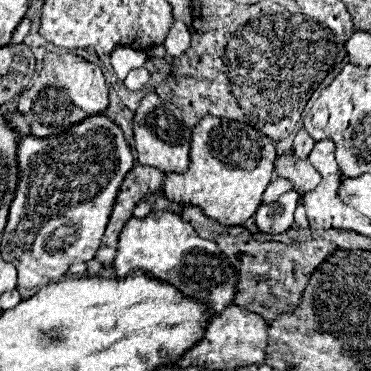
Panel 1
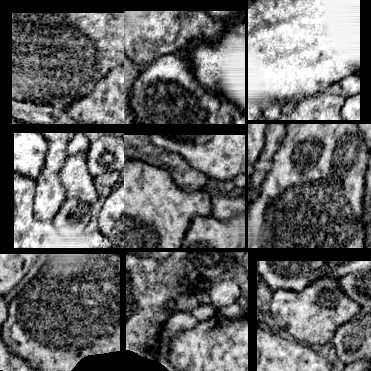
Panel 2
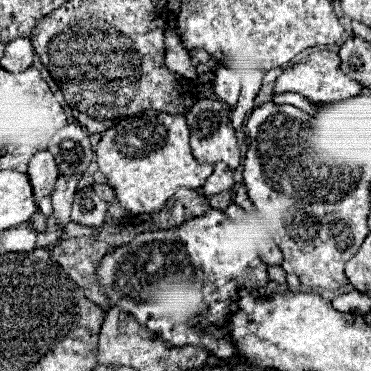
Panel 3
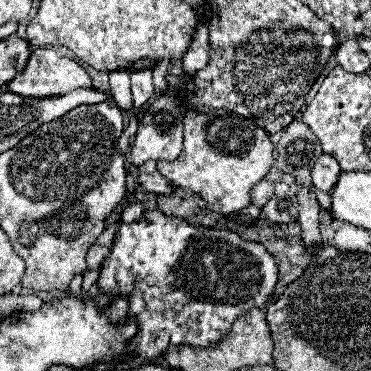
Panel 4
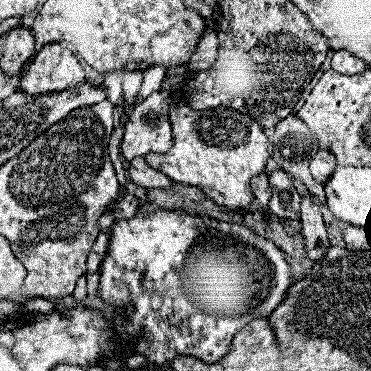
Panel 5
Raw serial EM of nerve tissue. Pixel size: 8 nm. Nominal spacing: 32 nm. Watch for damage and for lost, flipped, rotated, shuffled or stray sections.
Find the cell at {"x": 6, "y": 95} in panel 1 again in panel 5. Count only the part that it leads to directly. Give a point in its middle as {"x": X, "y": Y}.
{"x": 14, "y": 52}

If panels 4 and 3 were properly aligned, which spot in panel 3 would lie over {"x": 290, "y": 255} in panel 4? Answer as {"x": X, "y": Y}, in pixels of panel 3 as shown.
{"x": 80, "y": 255}

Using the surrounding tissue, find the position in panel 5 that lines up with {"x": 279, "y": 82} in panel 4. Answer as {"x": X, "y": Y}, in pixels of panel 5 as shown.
{"x": 278, "y": 83}

